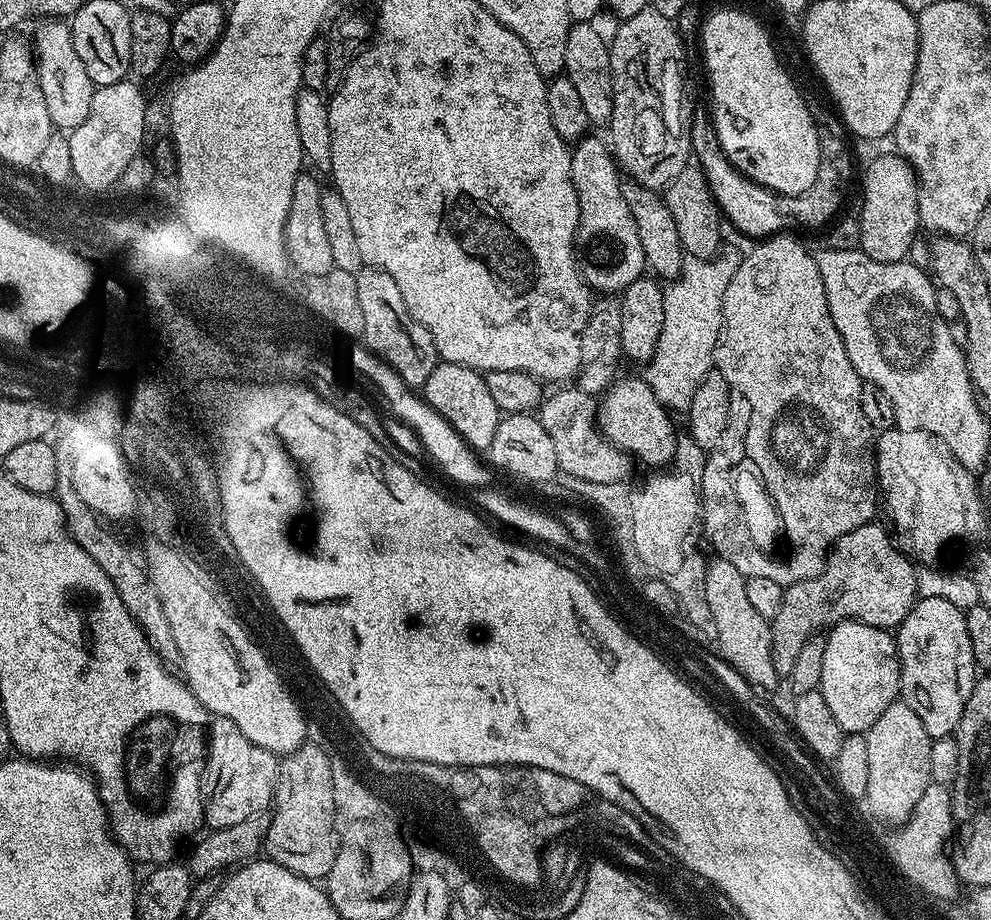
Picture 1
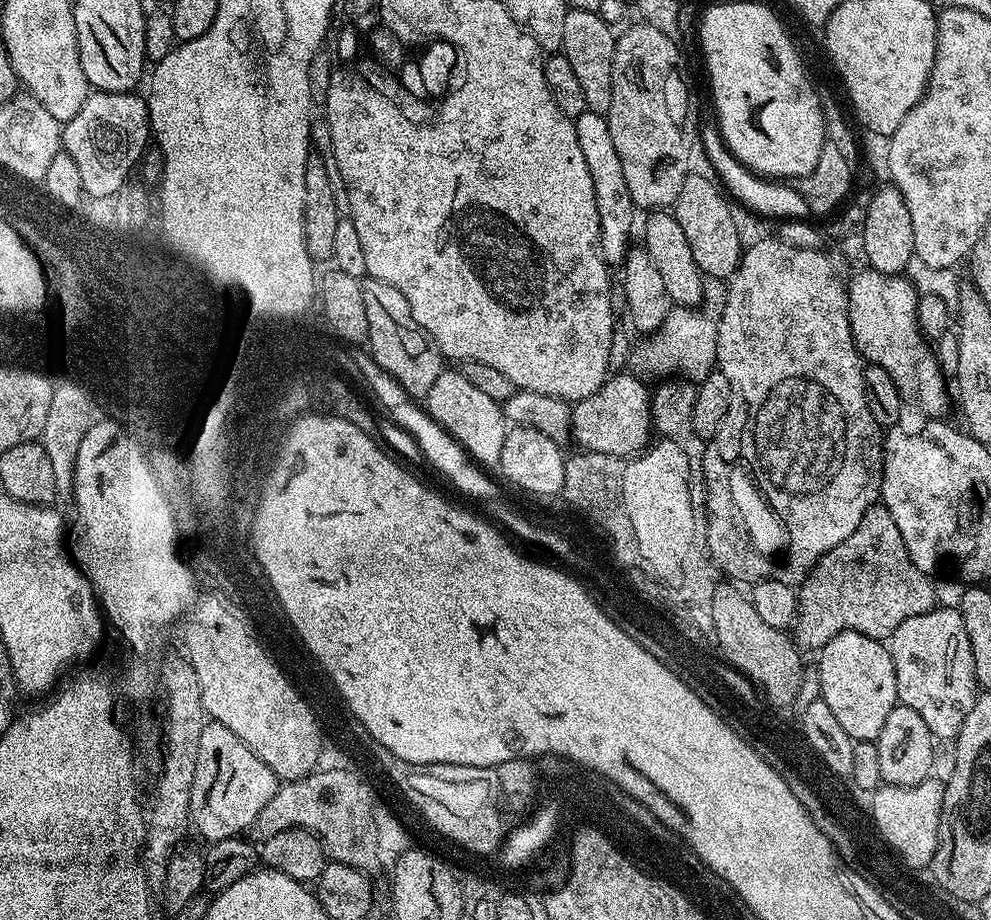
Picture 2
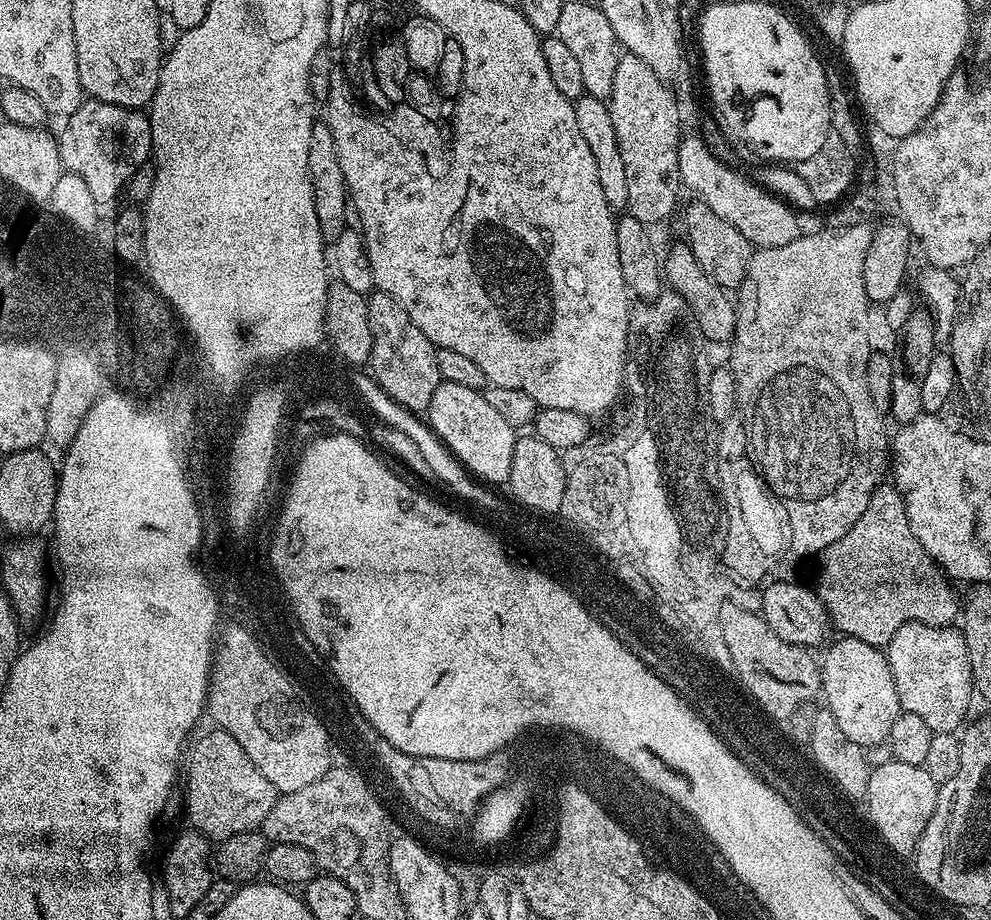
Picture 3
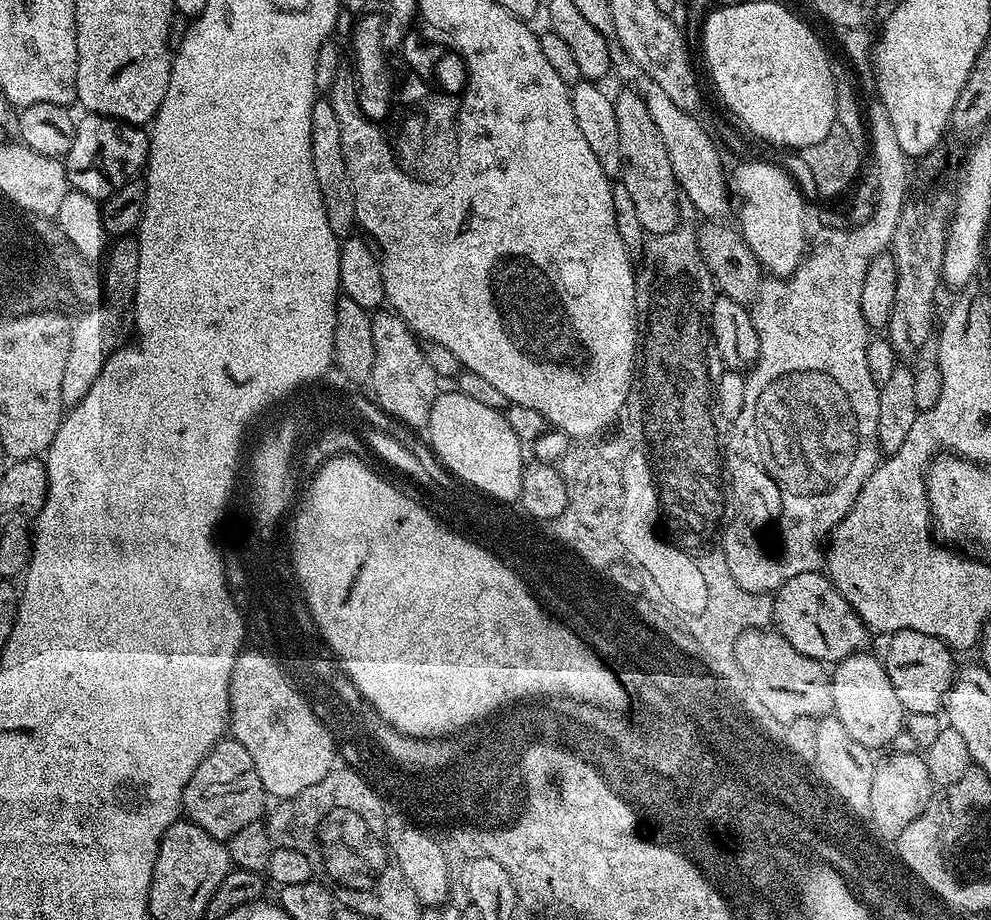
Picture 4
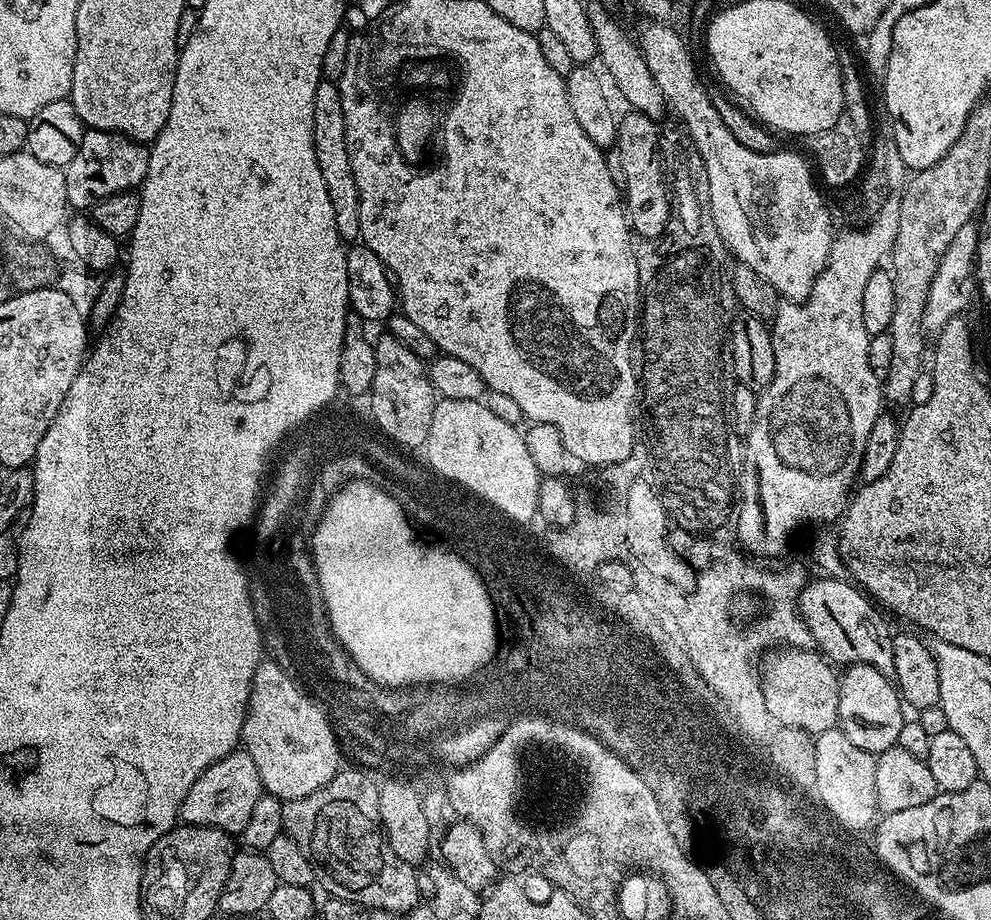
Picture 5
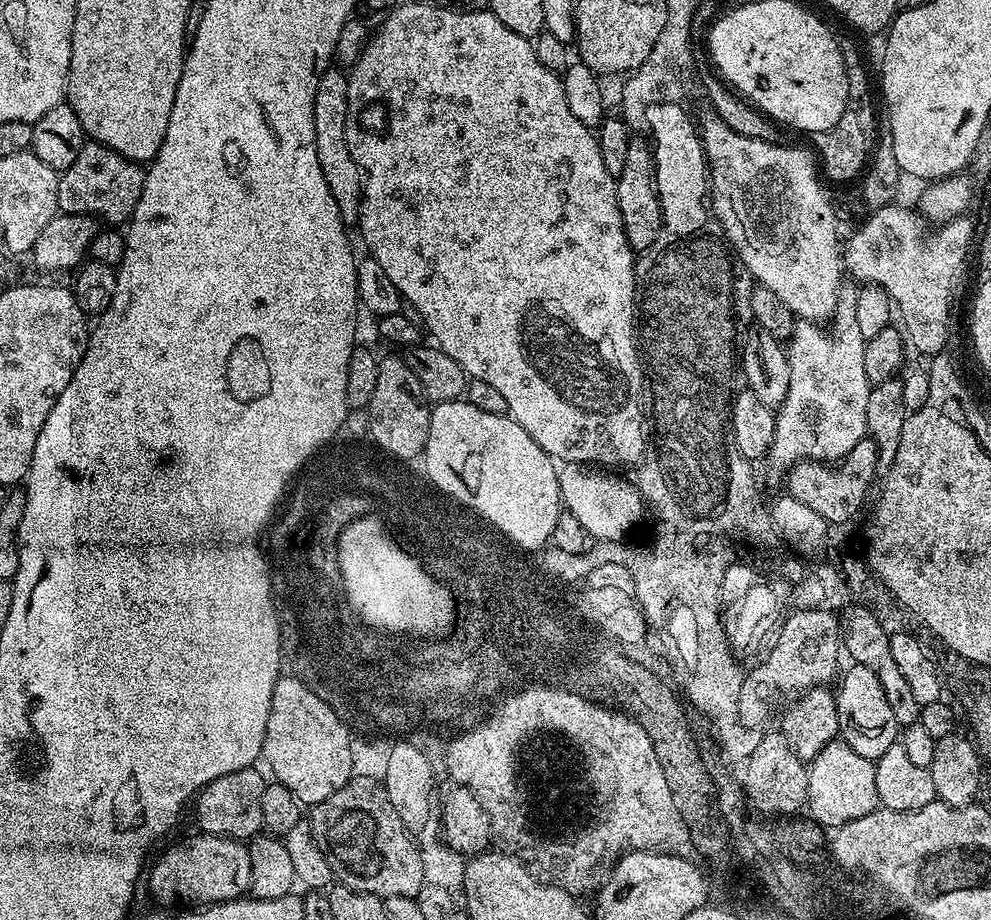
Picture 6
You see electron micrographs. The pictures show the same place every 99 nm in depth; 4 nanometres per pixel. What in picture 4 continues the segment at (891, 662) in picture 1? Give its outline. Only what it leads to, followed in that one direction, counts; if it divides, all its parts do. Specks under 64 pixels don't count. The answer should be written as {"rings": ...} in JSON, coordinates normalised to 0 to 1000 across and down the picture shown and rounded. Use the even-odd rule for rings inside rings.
{"rings":[[[875,708],[855,713],[843,723],[840,736],[840,774],[854,789],[858,802],[881,815],[895,814],[896,808],[914,791],[914,775],[910,763],[906,763],[906,753],[894,733],[891,721]]]}

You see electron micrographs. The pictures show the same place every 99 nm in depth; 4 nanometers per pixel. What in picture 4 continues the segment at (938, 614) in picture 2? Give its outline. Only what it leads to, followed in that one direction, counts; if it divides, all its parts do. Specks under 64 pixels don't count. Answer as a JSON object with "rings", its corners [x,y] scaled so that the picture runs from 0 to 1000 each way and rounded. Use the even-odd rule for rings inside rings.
{"rings":[[[926,685],[901,687],[895,692],[896,705],[890,712],[894,733],[906,753],[906,763],[910,763],[913,775],[946,776],[954,768],[954,761],[965,736],[967,722],[961,718],[962,705],[938,689]]]}

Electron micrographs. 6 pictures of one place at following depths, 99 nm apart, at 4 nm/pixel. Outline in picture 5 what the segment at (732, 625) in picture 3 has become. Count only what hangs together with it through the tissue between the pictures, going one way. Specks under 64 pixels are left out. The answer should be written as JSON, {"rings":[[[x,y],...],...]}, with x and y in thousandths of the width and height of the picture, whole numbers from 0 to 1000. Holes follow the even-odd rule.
{"rings":[[[787,702],[770,710],[765,729],[773,770],[780,783],[820,798],[845,790],[848,780],[848,735],[845,727],[826,708]]]}

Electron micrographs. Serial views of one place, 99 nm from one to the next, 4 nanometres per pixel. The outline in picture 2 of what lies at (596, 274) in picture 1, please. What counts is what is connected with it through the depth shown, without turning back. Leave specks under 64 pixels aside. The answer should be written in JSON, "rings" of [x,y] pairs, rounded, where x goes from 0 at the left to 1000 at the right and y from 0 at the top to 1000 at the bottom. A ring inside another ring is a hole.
{"rings":[[[590,121],[580,127],[579,134],[583,159],[587,159],[587,168],[591,171],[591,185],[595,185],[595,195],[599,198],[599,215],[605,238],[605,277],[610,287],[626,289],[636,271],[634,260],[638,257],[638,230],[640,232],[636,207],[632,202],[632,189],[628,189],[628,172],[624,163],[620,163],[613,125]]]}

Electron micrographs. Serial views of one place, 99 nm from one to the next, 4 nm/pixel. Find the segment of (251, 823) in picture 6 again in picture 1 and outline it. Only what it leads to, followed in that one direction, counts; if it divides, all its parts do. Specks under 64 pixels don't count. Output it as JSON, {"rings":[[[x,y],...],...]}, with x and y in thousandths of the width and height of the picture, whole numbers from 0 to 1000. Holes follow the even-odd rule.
{"rings":[[[217,779],[208,797],[210,824],[206,837],[206,896],[217,902],[236,898],[261,883],[275,877],[279,841],[272,820],[264,811],[256,811],[232,780]]]}

